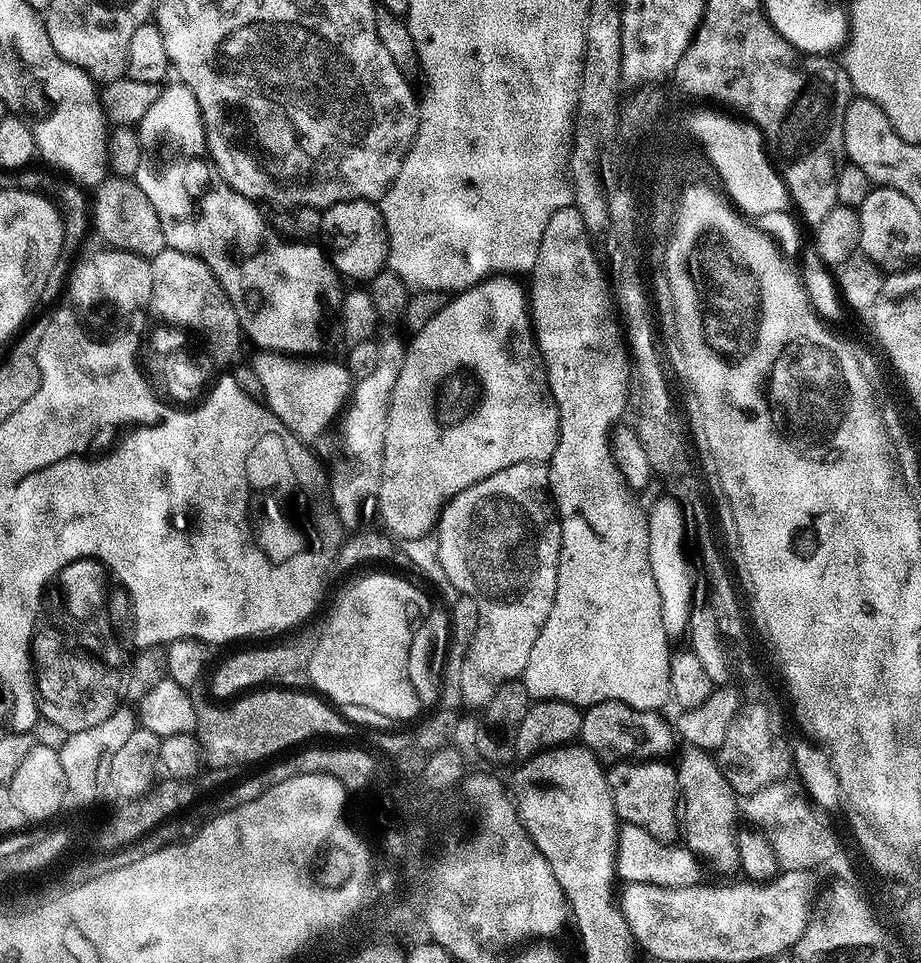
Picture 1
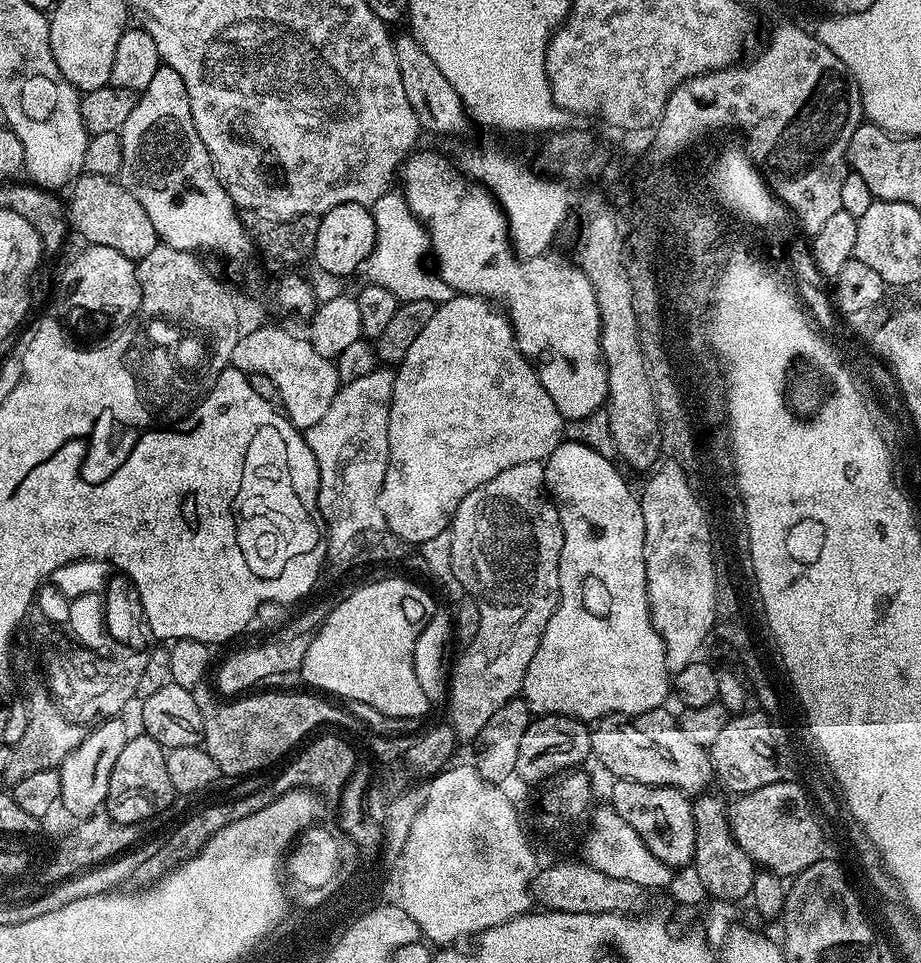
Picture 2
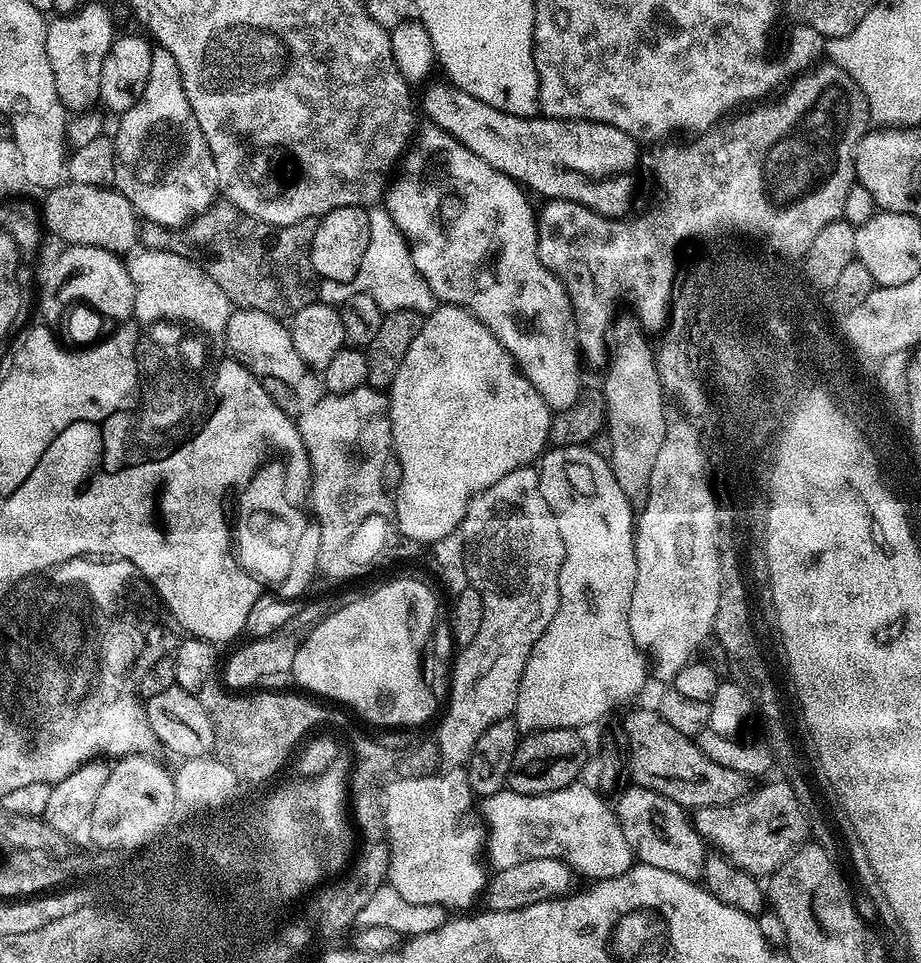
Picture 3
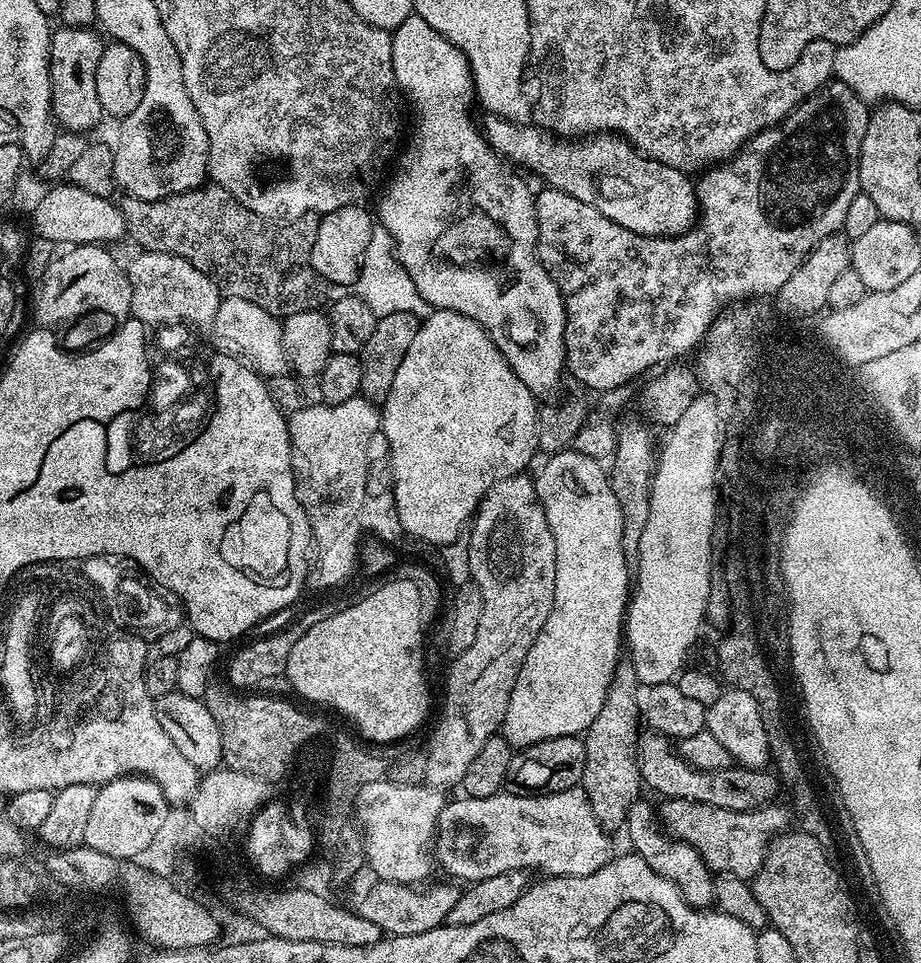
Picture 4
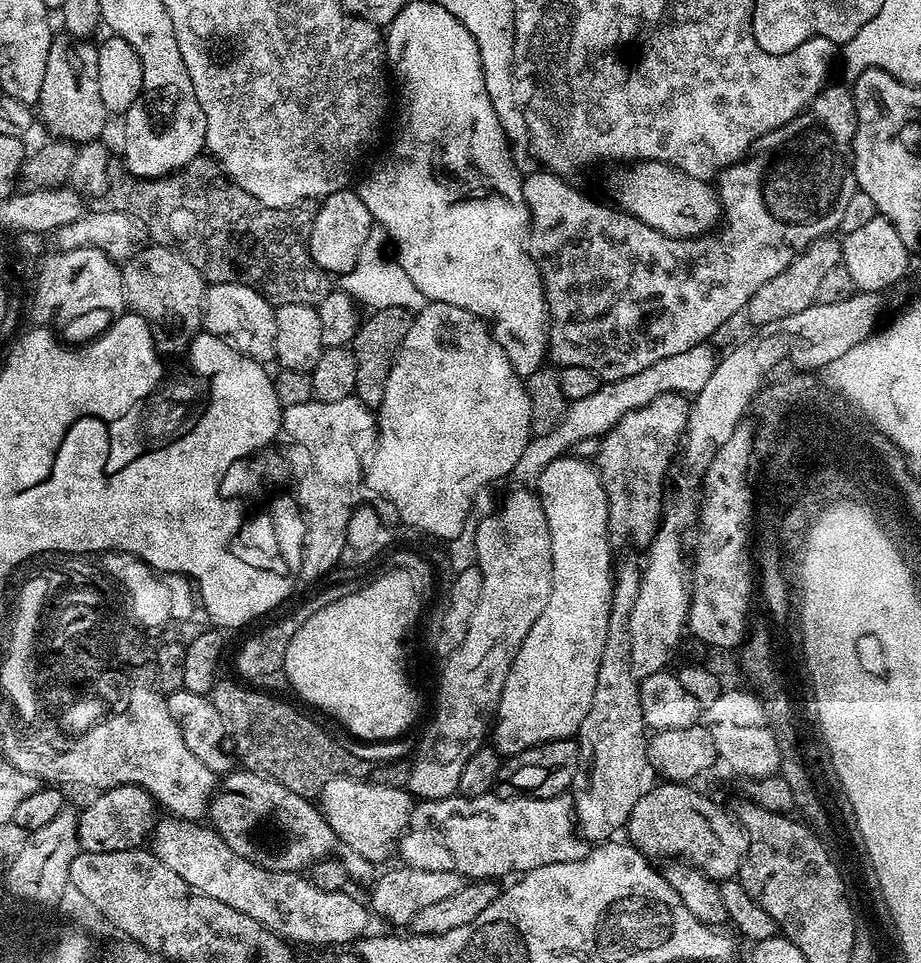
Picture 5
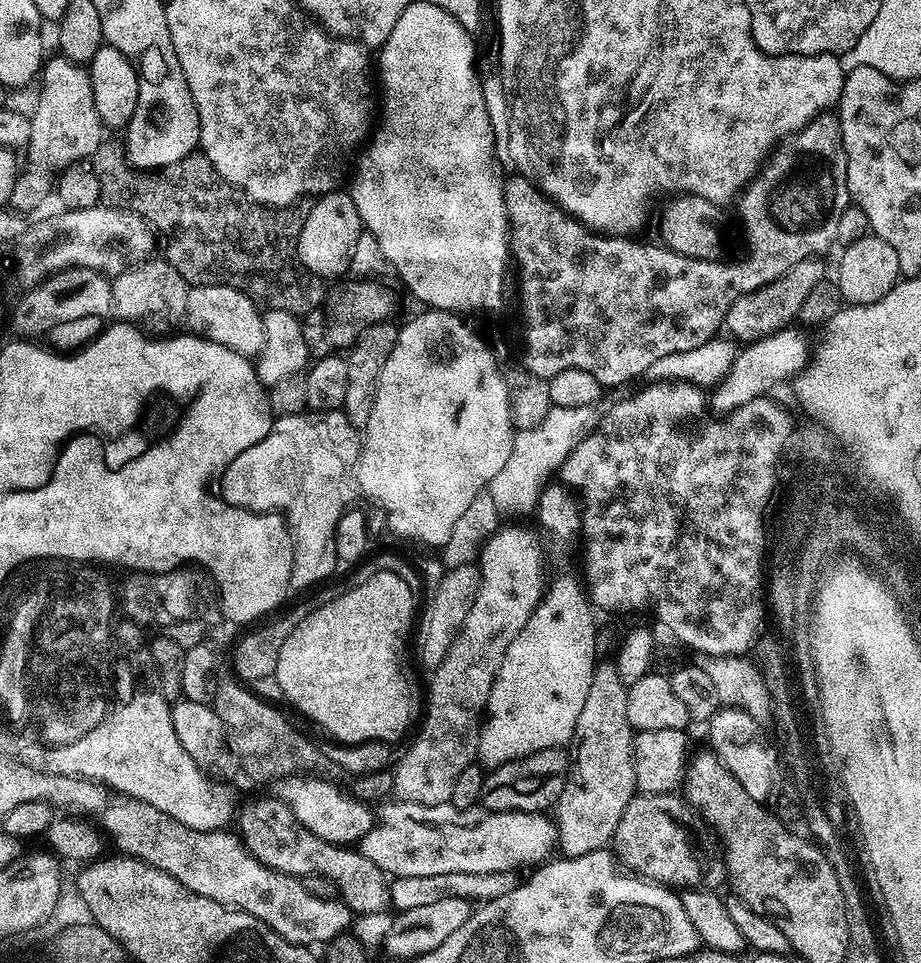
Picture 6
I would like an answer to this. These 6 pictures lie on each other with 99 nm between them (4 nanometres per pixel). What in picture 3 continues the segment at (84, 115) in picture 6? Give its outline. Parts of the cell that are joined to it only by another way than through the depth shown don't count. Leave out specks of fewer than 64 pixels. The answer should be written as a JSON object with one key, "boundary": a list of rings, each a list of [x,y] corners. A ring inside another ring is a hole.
{"boundary":[[[81,3],[74,12],[47,21],[46,56],[54,70],[58,96],[69,113],[87,112],[97,107],[102,82],[102,62],[114,39],[112,12],[104,4]]]}

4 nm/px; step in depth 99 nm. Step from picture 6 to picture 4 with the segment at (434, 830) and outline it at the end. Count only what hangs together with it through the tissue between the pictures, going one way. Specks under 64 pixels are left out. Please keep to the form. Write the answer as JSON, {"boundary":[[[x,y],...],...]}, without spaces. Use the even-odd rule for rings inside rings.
{"boundary":[[[577,786],[561,792],[543,794],[517,794],[512,790],[501,790],[497,796],[490,798],[449,799],[440,814],[438,831],[434,837],[434,856],[440,864],[457,881],[475,882],[506,874],[510,870],[528,872],[537,868],[548,876],[585,876],[602,870],[613,859],[612,844],[609,833],[594,818],[588,796],[583,787]]]}

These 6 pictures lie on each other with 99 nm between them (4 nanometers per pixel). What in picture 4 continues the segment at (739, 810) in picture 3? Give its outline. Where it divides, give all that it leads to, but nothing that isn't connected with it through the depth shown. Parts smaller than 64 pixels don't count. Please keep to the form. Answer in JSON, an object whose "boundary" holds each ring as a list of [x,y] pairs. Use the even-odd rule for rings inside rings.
{"boundary":[[[677,796],[665,799],[661,804],[664,805],[659,805],[658,820],[669,836],[694,846],[713,873],[736,876],[746,881],[751,881],[758,874],[769,844],[789,831],[794,820],[791,811],[787,807],[784,809],[780,802],[764,804],[753,812],[706,806],[702,802],[690,802]]]}

